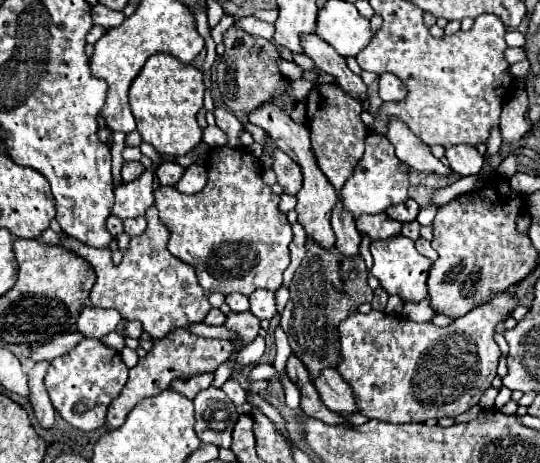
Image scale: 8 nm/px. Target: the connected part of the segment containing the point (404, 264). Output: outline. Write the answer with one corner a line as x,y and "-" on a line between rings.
398,234
392,236
392,240
378,240
370,244
370,252
374,258
374,266
370,270
372,276
376,276
382,284
382,288
388,294
396,294
400,296
404,302
412,300
424,300
428,298
428,290
426,290
426,278
428,278
428,270
432,266
432,262
428,258
424,258
422,254
418,254
418,250
414,248
414,242
408,240
406,236

